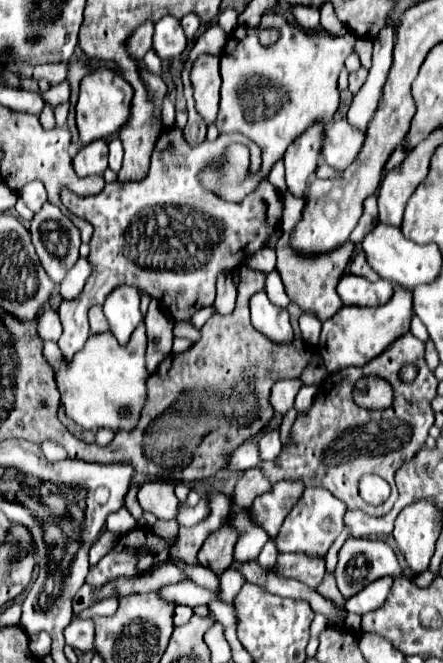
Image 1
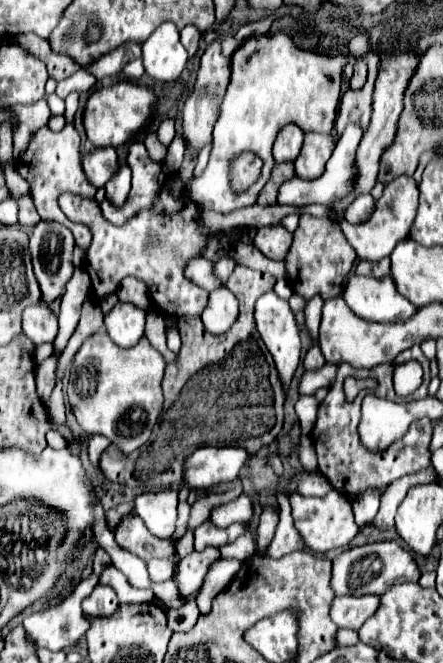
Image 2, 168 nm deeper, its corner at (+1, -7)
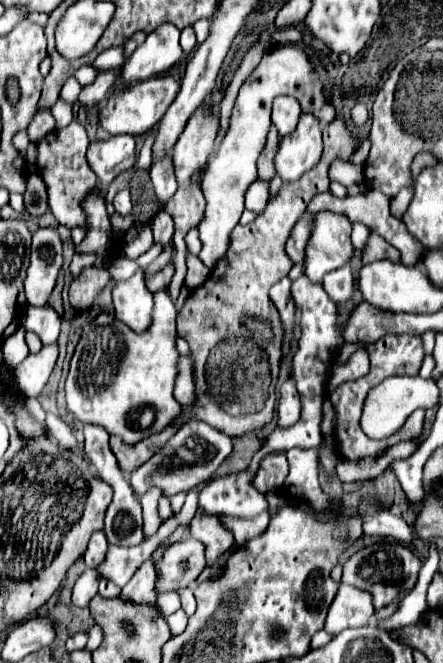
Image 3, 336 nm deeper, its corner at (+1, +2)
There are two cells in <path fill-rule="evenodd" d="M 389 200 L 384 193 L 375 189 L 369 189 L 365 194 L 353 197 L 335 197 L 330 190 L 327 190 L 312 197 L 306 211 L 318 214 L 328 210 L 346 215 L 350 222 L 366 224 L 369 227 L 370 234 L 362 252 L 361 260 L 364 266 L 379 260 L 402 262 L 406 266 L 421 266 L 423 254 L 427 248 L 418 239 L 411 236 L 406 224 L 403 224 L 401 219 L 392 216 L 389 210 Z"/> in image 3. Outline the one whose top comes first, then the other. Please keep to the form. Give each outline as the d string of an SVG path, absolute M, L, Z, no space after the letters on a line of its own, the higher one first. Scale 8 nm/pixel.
M369 189L365 194L356 195L353 197L335 197L335 195L327 190L315 197L312 197L306 211L318 214L322 211L332 211L333 213L341 213L346 215L350 222L360 222L366 224L367 227L374 229L375 232L382 237L385 241L398 249L401 254L401 262L406 266L421 266L423 264L423 254L427 251L427 248L423 243L411 236L408 232L406 224L403 224L401 219L393 217L389 210L389 198L382 192L378 192L375 189Z
M369 228L369 240L366 240L362 252L363 265L366 266L379 260L401 262L401 254L398 249L386 242L374 229Z

